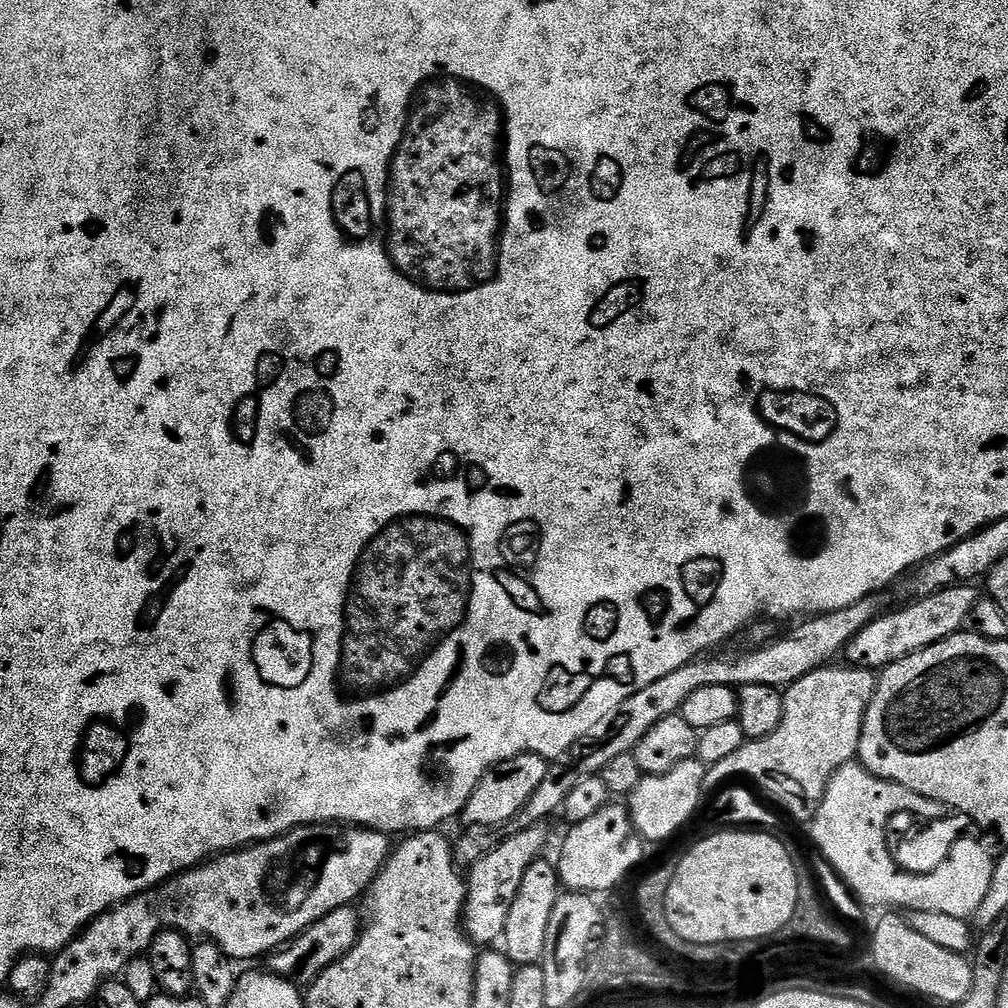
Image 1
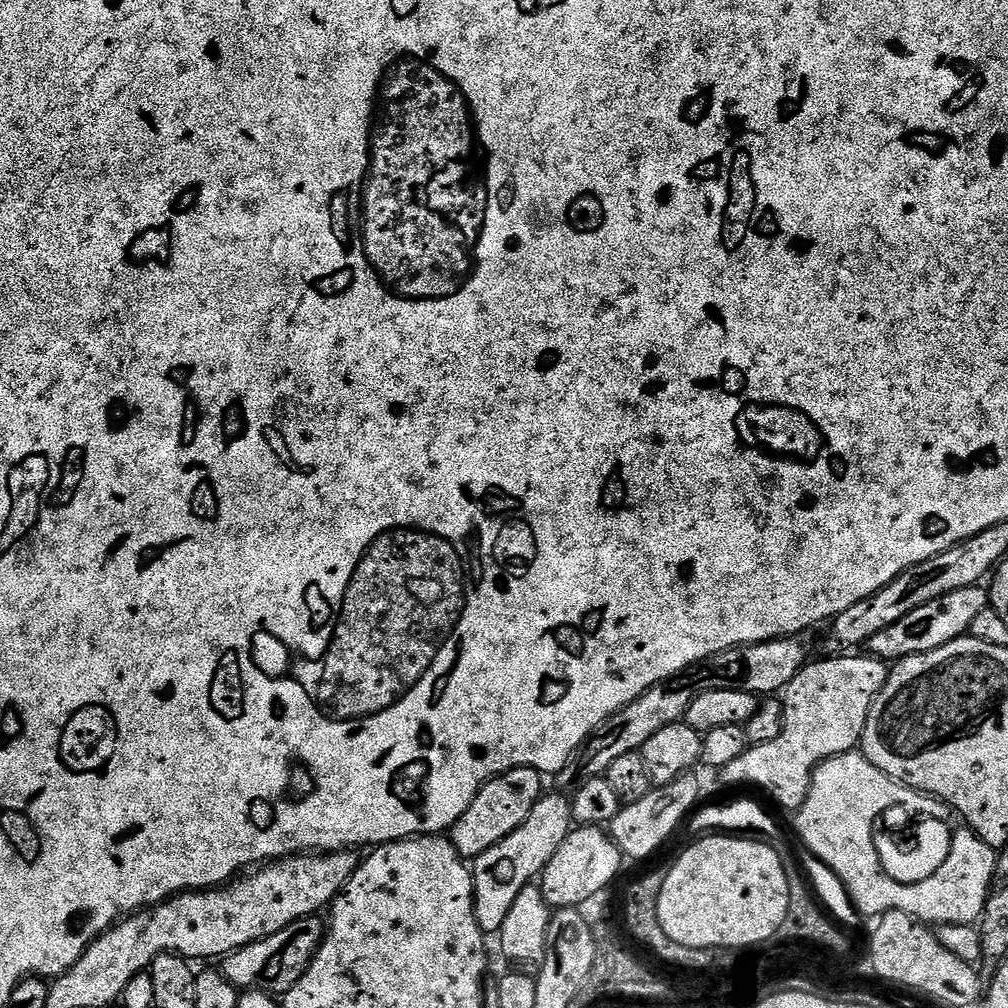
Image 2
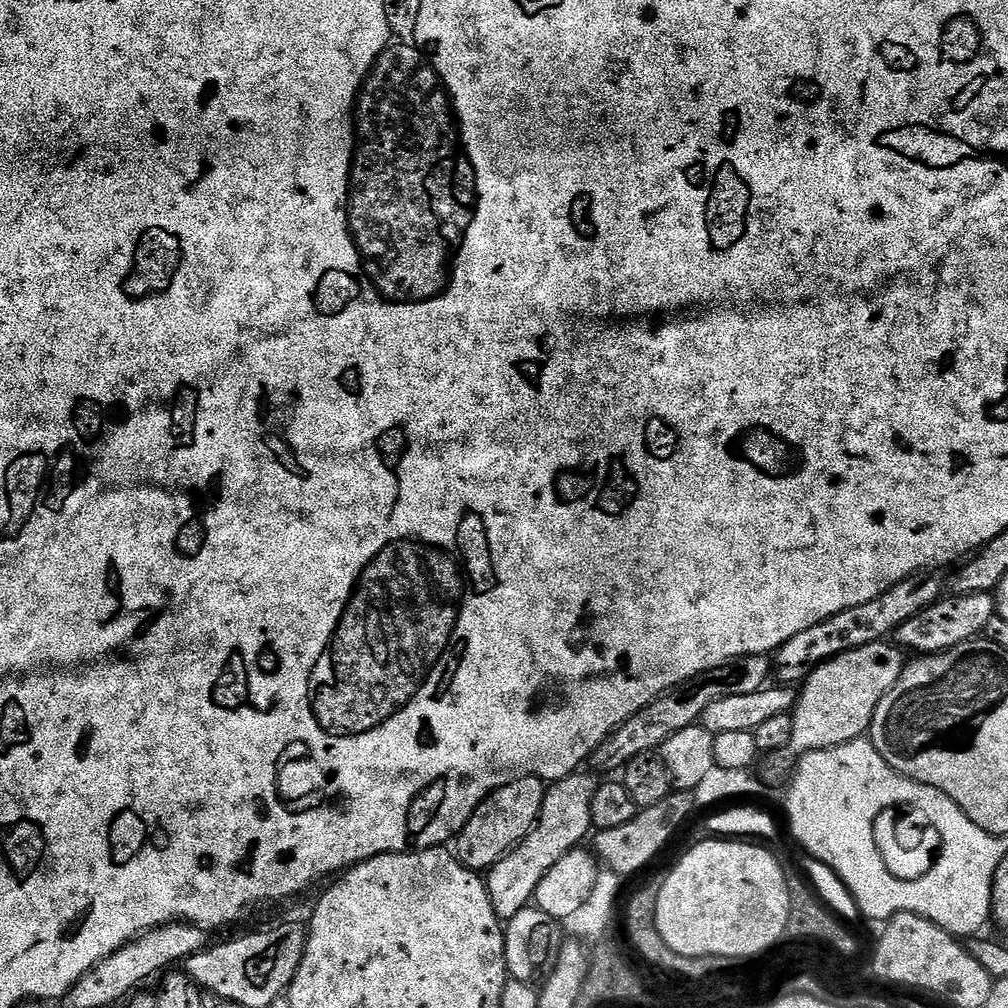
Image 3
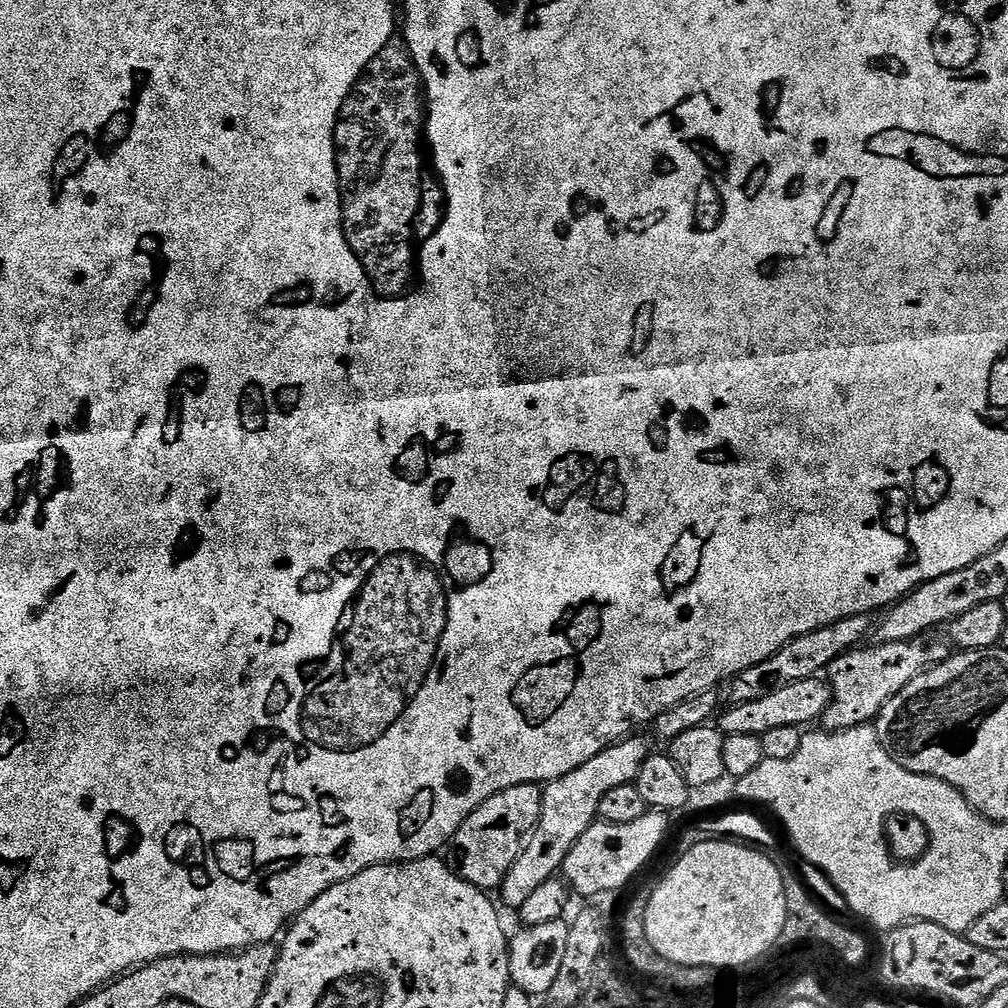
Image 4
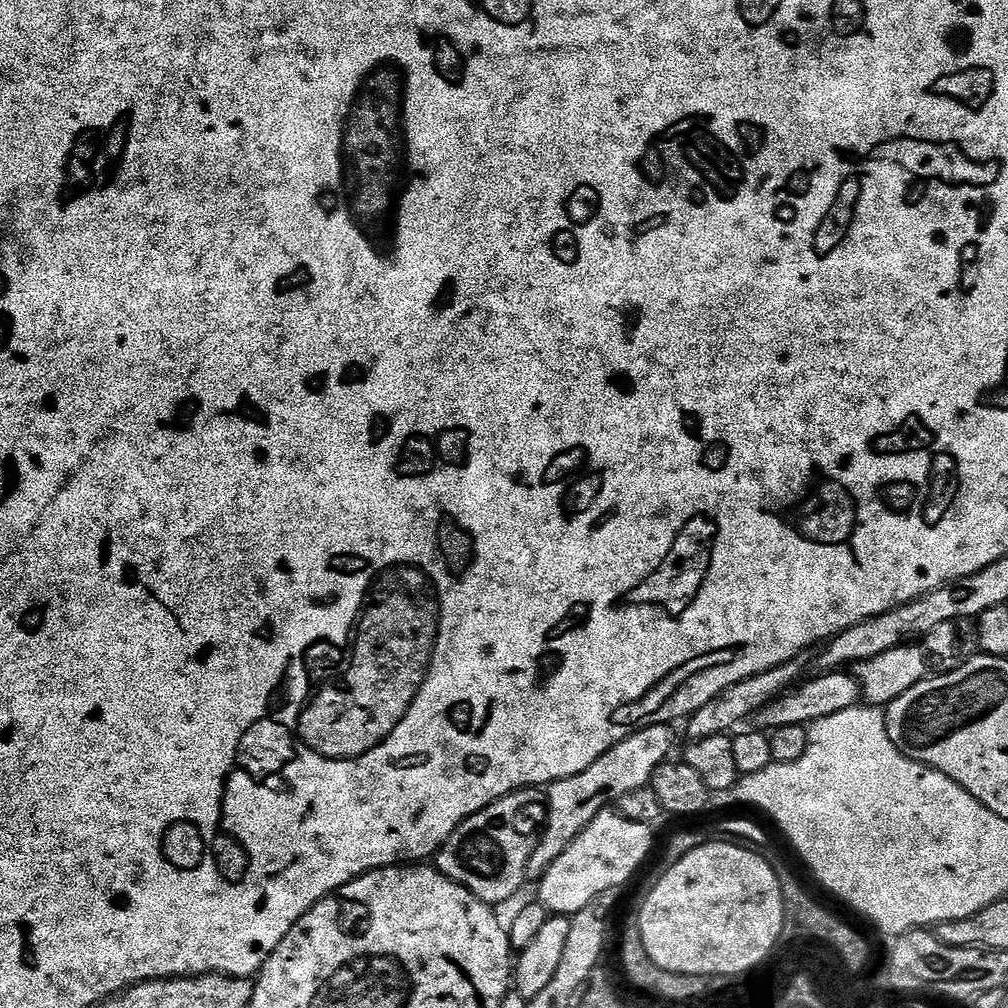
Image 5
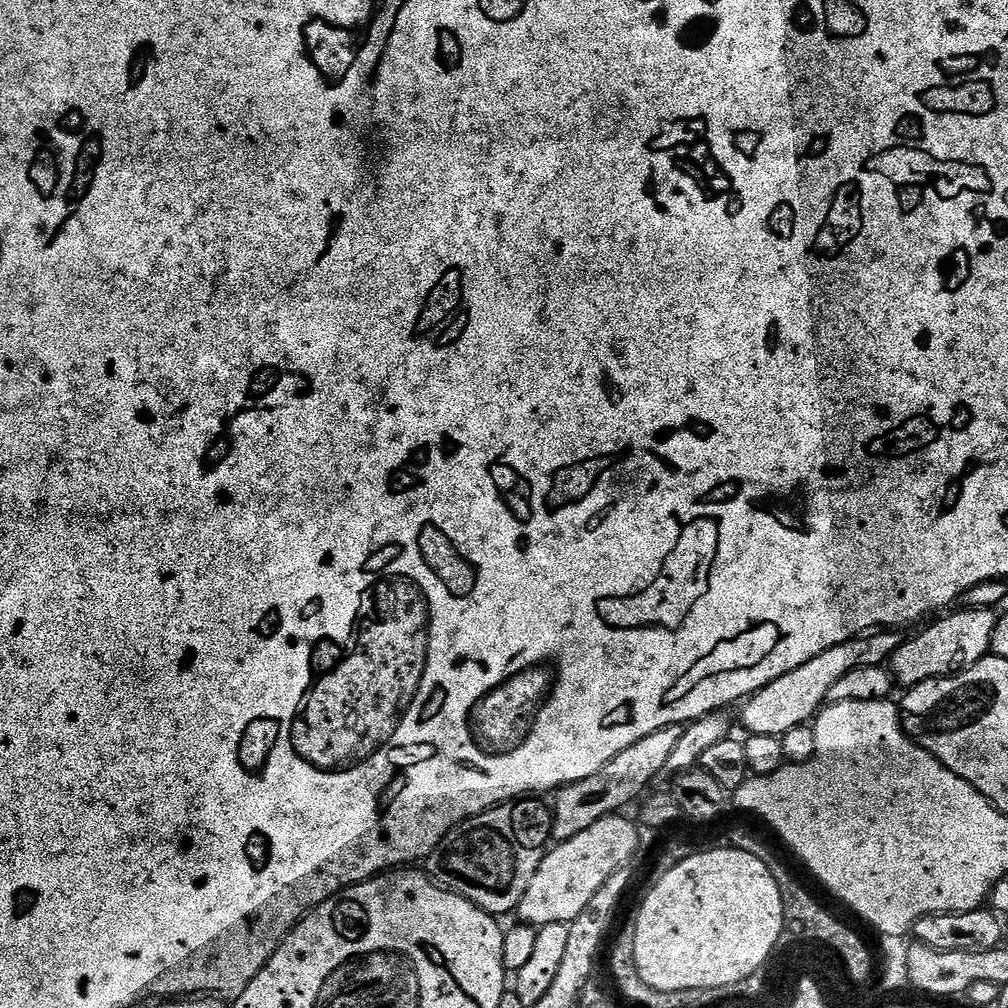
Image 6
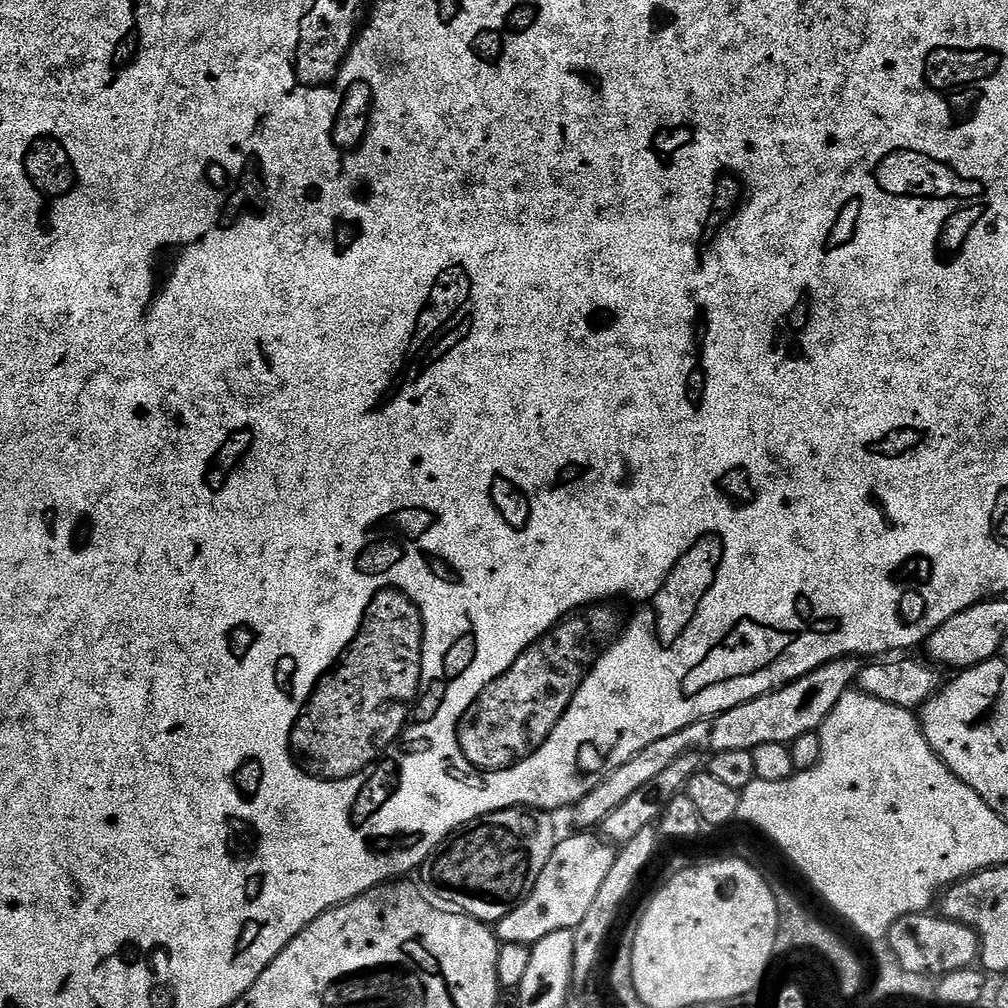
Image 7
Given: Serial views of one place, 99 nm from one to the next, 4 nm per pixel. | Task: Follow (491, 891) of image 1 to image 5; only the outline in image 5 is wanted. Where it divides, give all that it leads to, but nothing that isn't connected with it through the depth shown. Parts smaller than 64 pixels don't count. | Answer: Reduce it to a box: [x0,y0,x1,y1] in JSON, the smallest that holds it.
[528,724,676,881]

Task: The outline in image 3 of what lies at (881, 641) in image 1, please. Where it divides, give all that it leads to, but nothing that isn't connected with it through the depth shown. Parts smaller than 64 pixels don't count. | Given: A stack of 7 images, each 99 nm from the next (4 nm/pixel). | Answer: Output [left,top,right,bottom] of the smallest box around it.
[894,592,997,654]

